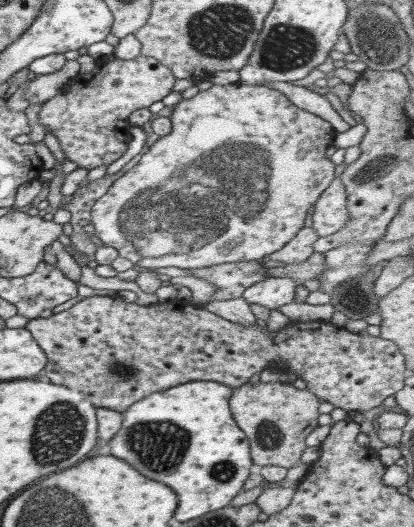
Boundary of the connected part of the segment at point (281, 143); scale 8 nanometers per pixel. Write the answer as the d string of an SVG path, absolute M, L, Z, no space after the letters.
M240 82L226 85L213 85L205 91L199 91L194 98L182 100L169 116L172 130L161 136L140 158L140 161L119 177L108 191L95 201L90 220L92 233L105 246L116 249L120 256L128 258L139 269L174 268L199 269L231 262L253 261L271 255L288 245L304 226L308 210L315 206L320 195L337 176L335 165L326 158L326 150L333 144L336 132L323 118L296 107L283 92L269 85L244 85Z

